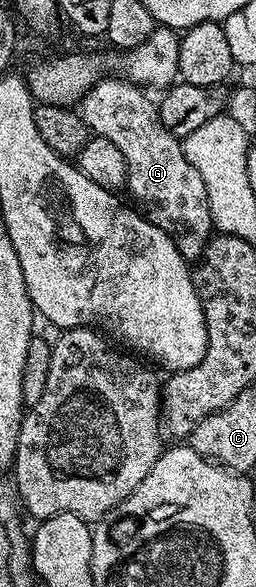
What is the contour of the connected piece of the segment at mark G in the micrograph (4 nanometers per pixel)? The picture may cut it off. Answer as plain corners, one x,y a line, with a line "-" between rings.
103,77
81,98
79,114
93,135
107,137
107,141
111,141
119,148
119,153
123,153
123,161
127,161
127,191
133,194
132,202
141,214
151,225
171,237
175,249
179,249
186,261
196,261
200,259
215,231
207,201
207,185
203,185
203,177
199,177
199,169
195,169
195,165
187,161
182,140
171,134
161,123
158,104
154,100
152,103
144,93
146,94
138,84
127,79

